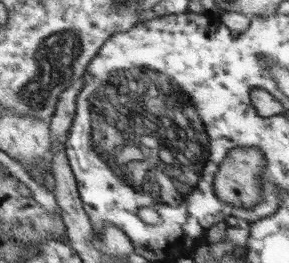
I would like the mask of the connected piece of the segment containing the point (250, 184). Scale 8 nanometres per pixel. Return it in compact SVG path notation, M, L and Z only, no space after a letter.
M237 148L233 149L227 156L227 160L221 167L219 176L216 178L216 192L219 193L220 198L227 205L234 205L235 207L244 207L245 209L252 209L262 200L262 185L260 181L263 178L263 166L265 166L265 159L263 159L262 151L259 148Z

